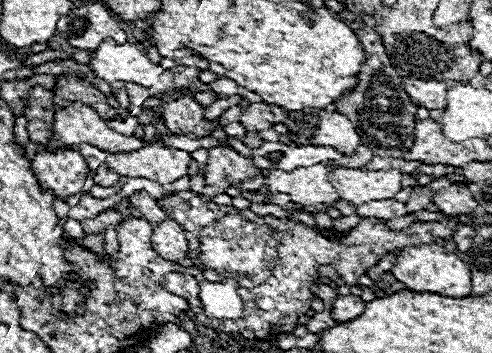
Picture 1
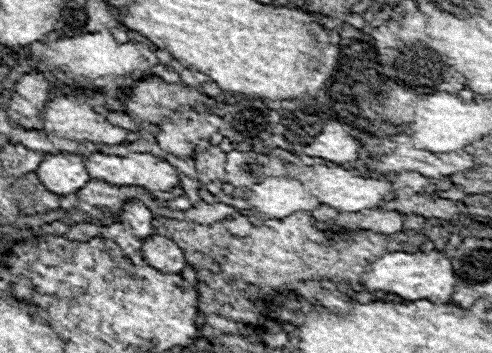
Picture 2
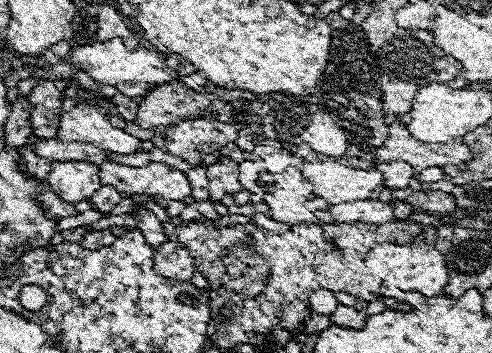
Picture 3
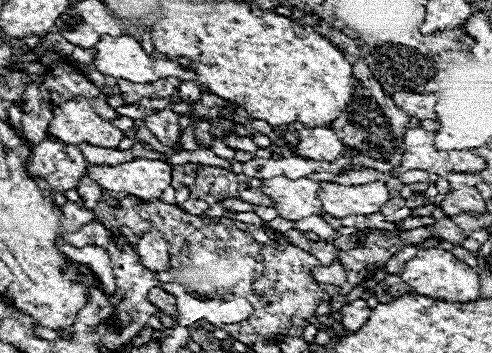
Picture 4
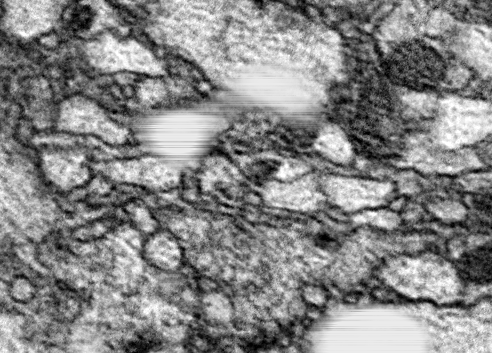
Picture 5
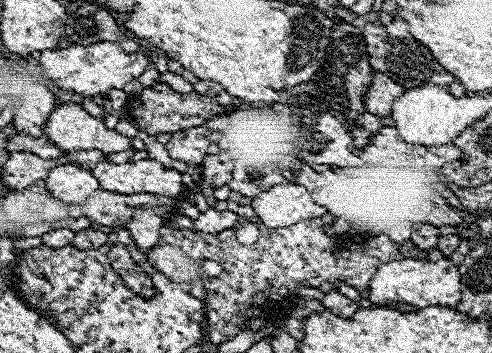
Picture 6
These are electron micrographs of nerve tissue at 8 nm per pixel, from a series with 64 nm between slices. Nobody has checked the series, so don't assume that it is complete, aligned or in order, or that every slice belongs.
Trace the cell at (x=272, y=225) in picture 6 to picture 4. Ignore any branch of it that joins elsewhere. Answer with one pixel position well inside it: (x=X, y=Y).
(x=294, y=199)

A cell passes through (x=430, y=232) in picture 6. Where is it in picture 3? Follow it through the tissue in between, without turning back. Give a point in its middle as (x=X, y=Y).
(x=402, y=210)

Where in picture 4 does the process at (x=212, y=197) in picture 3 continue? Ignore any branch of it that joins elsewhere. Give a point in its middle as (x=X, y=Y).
(x=210, y=185)

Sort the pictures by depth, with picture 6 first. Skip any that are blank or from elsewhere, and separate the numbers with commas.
6, 2, 3, 5, 1, 4

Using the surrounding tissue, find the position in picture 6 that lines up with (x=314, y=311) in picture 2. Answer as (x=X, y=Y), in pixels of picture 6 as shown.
(x=323, y=319)

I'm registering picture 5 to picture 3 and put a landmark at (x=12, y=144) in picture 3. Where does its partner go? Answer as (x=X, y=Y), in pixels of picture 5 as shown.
(x=2, y=135)

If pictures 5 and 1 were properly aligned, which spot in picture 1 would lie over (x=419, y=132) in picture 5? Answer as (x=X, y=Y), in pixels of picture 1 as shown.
(x=424, y=123)

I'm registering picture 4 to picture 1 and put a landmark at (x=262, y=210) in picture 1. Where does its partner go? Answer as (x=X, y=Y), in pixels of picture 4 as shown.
(x=245, y=224)

